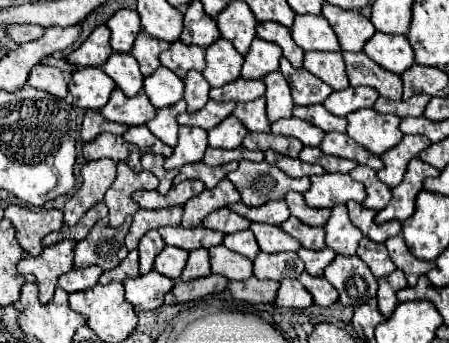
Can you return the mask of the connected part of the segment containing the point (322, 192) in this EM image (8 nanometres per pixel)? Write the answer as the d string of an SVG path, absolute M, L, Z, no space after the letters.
M322 174L312 176L312 186L304 194L306 204L312 208L332 208L336 204L346 204L348 200L362 202L366 198L366 190L360 182L352 180L350 174Z

